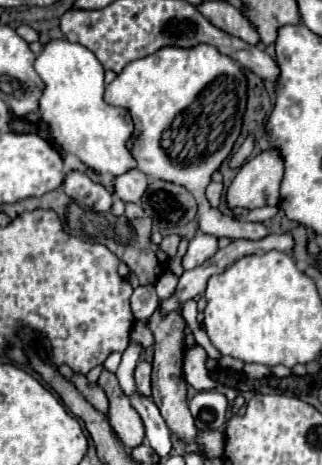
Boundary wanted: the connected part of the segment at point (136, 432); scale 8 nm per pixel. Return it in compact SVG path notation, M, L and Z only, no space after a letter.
M102 369L102 375L98 379L98 385L104 389L110 409L108 409L108 419L114 429L114 433L120 437L120 441L132 449L144 441L144 425L140 415L130 403L130 397L122 391L118 379L114 373Z

